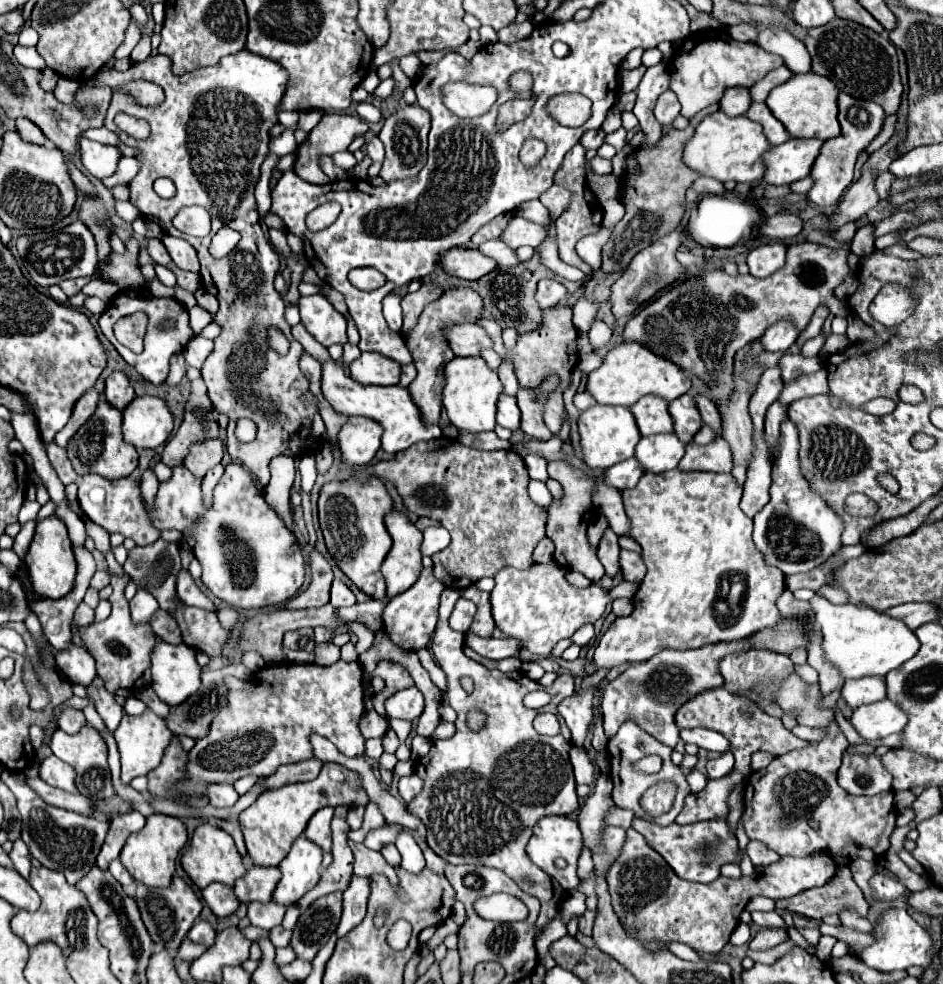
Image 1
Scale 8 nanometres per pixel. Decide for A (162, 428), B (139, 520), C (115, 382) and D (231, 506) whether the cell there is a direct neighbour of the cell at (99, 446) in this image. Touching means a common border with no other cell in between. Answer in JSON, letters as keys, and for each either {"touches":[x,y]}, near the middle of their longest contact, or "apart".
{"A":{"touches":[122,435]},"B":{"touches":[104,477]},"C":{"touches":[113,406]},"D":"apart"}

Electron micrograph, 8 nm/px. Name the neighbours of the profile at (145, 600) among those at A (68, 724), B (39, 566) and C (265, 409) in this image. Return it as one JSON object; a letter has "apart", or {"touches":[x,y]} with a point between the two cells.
{"A":"apart","B":"apart","C":"apart"}

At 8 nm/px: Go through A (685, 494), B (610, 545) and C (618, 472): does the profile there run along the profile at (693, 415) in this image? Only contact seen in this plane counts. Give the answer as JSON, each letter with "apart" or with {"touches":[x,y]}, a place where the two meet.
{"A":"apart","B":"apart","C":"apart"}

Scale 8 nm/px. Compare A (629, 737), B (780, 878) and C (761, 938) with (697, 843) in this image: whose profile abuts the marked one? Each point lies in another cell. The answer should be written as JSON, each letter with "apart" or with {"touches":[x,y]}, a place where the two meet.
{"A":{"touches":[653,822]},"B":{"touches":[667,862]},"C":"apart"}

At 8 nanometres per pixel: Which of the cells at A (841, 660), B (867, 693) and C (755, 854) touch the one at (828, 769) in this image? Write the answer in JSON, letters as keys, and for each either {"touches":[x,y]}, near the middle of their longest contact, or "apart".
{"A":"apart","B":"apart","C":{"touches":[766,846]}}

